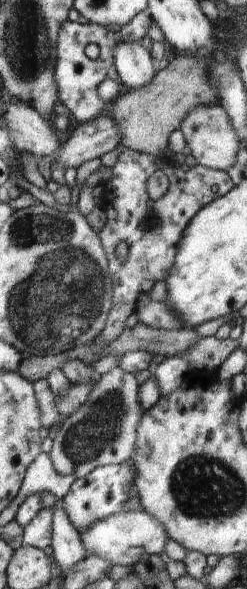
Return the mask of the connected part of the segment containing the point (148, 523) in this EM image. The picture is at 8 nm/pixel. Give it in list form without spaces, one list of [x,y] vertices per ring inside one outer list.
[[[130,510],[118,512],[106,520],[97,521],[86,531],[79,533],[87,546],[89,555],[98,555],[104,561],[114,565],[134,566],[147,556],[155,556],[166,551],[170,540],[167,529],[147,510]]]

